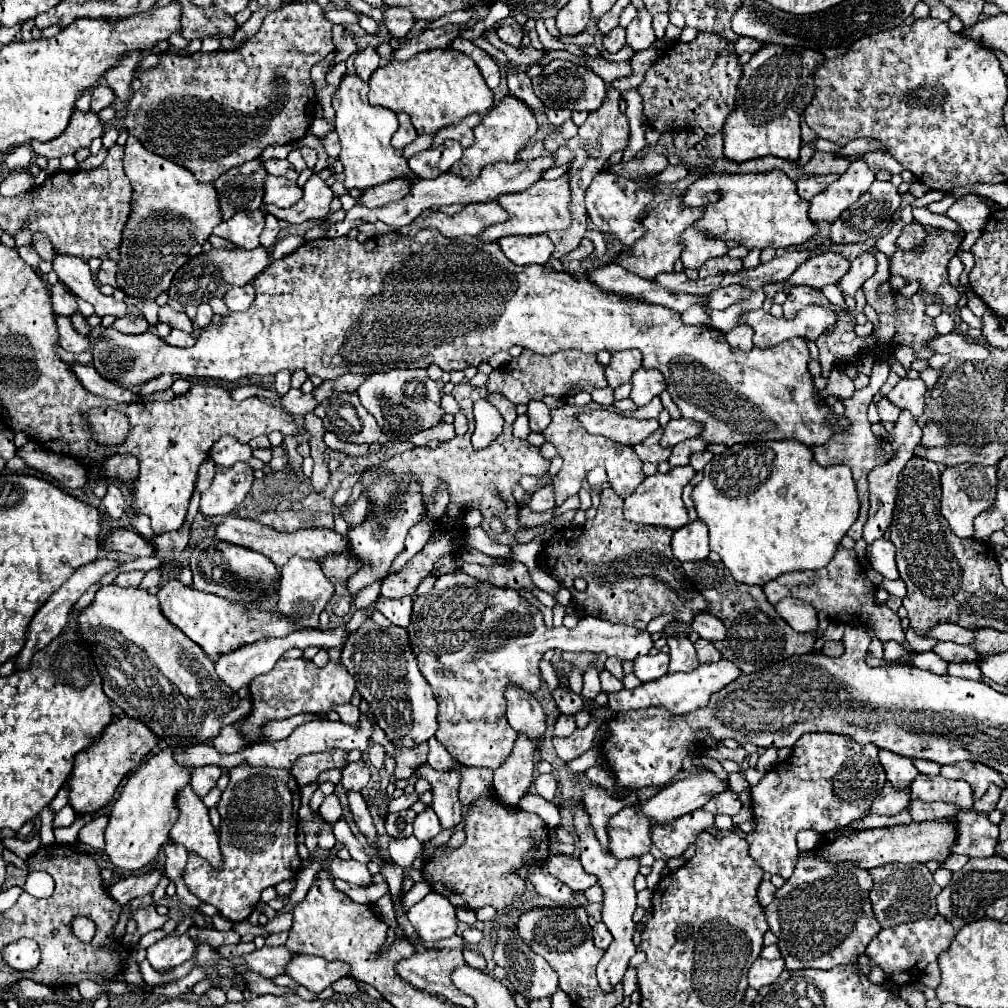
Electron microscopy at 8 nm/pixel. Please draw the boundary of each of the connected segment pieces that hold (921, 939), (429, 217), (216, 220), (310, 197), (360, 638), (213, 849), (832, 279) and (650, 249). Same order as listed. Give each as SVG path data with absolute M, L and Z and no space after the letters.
M936 914L928 920L916 920L916 922L898 924L898 926L880 930L878 936L868 944L866 956L872 960L872 964L878 964L884 970L888 980L902 986L902 984L908 984L910 980L912 982L918 980L922 970L930 962L938 960L940 952L944 952L944 948L952 944L954 936L956 936L956 930L952 928L950 920L944 920L944 916Z
M498 200L482 202L482 204L468 204L462 212L444 214L438 210L424 210L412 224L400 228L404 234L416 234L424 228L436 228L448 238L460 236L478 236L486 226L508 220L508 214L498 204Z
M128 136L128 142L124 146L124 172L132 182L134 194L132 194L132 210L130 218L126 222L122 244L120 244L120 270L118 270L118 288L122 288L126 294L136 298L156 298L160 292L166 292L170 288L172 276L176 270L188 262L188 258L202 252L202 244L212 234L212 228L220 224L220 212L218 212L218 200L216 200L216 188L212 184L202 184L194 180L192 172L186 168L156 156L154 152L146 150L136 136Z
M312 174L308 178L308 182L304 184L304 196L298 204L294 204L288 210L280 210L280 208L268 208L268 214L274 214L280 220L288 220L294 224L300 224L304 220L318 220L318 218L326 218L330 214L330 202L334 198L334 192L326 186L326 182L318 176Z
M368 618L344 644L342 664L356 680L356 690L372 706L376 722L388 740L404 748L414 748L434 736L438 728L438 702L418 668L406 628L378 628Z
M186 786L178 794L178 808L180 808L180 816L170 830L170 840L174 844L184 846L188 852L194 852L200 858L208 860L214 870L220 870L222 854L220 854L218 834L210 824L208 808L192 792L190 786Z
M818 254L814 258L808 258L796 272L788 278L782 280L780 284L764 284L764 294L768 298L774 298L778 292L784 292L786 286L812 286L812 288L822 288L826 284L838 284L840 276L844 276L850 268L850 262L842 258L840 254Z
M682 196L670 198L666 202L660 202L658 206L654 206L646 216L644 216L644 226L646 226L646 234L636 240L636 244L632 248L628 248L626 252L622 252L616 262L626 268L628 272L634 272L642 278L656 278L662 272L672 272L674 270L674 262L680 258L680 252L684 250L684 242L680 240L680 234L692 226L696 220L700 220L700 216L704 214L704 208L690 208L684 206Z

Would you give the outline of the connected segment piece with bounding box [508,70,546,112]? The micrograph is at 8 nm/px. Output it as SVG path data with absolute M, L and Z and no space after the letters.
M518 70L508 72L508 86L510 86L510 92L520 100L524 100L532 110L538 110L538 112L546 110L544 104L540 104L540 98L534 96L534 86L526 76L526 72L518 72Z

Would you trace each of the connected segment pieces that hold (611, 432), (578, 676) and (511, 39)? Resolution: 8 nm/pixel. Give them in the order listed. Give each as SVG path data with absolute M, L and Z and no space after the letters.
M592 410L578 415L581 425L591 434L602 434L614 442L634 446L642 442L648 434L660 428L658 420L638 420L626 418L622 414L610 410Z
M572 666L572 672L570 672L570 689L576 694L581 696L583 688L583 674L582 670L578 666Z
M502 26L496 34L504 44L510 44L510 46L520 46L522 44L522 36L524 36L520 26Z

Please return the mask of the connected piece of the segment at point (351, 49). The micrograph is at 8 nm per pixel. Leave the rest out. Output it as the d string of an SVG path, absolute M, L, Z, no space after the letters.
M334 24L332 28L332 34L334 34L334 46L338 48L338 56L334 58L336 62L342 62L342 60L348 60L358 48L356 48L356 42L352 38L352 34L348 34L348 30L342 26L342 24Z

